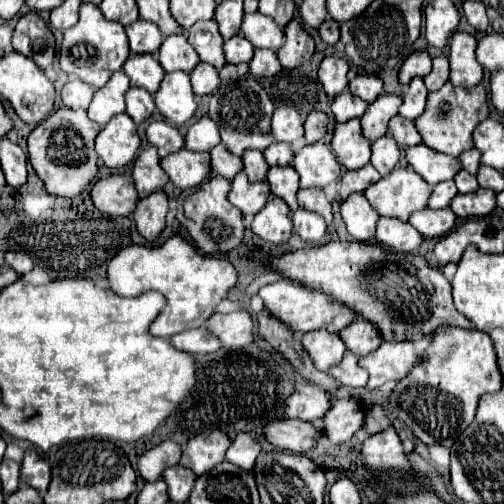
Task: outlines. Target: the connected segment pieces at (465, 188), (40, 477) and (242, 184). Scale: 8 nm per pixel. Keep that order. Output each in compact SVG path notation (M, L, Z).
M464 169L456 173L454 181L456 181L456 187L458 187L458 191L460 191L460 193L470 193L470 191L476 191L476 189L478 189L476 177L474 177L474 175L470 175L470 173L468 173L468 171L464 171Z
M32 447L26 449L22 459L20 485L36 487L40 493L44 493L50 485L50 463L42 455L38 455Z
M244 173L236 175L236 179L232 179L232 189L228 193L228 201L238 207L242 213L258 213L264 205L266 199L270 195L270 187L266 181L260 183L250 183L248 177Z

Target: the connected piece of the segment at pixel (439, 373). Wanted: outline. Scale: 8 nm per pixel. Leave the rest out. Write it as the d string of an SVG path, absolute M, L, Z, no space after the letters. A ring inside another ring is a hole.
M438 327L432 345L426 349L426 361L406 375L390 395L390 403L398 405L398 419L412 427L424 445L450 447L458 435L476 417L478 401L484 393L496 393L502 387L500 367L492 339L478 329Z

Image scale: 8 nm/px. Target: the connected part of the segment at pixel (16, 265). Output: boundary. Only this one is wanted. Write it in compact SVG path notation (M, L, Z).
M10 251L10 253L6 253L6 263L8 263L16 273L20 273L20 275L30 273L32 267L34 267L32 259L30 259L24 251Z

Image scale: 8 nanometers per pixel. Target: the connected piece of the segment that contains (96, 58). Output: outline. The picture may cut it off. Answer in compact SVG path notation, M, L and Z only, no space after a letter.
M82 3L80 5L80 19L74 27L70 27L68 31L64 31L64 39L60 45L60 53L58 53L58 61L60 61L60 69L68 75L76 75L80 81L88 83L90 87L98 89L102 87L108 77L122 69L124 61L130 55L130 47L128 47L128 39L124 33L124 27L116 21L108 21L104 19L102 11L98 9L98 5L94 3Z

